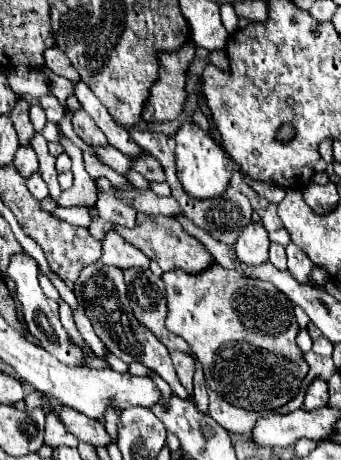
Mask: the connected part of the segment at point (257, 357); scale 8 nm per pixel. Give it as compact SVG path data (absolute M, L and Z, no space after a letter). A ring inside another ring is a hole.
M212 264L208 270L196 276L176 268L164 272L162 278L168 292L166 326L170 332L182 336L190 344L192 354L196 354L204 366L204 376L210 390L220 394L228 404L254 412L272 412L298 394L300 384L308 374L308 364L296 344L298 324L288 296L264 280L244 278L236 270L226 270L220 264Z

